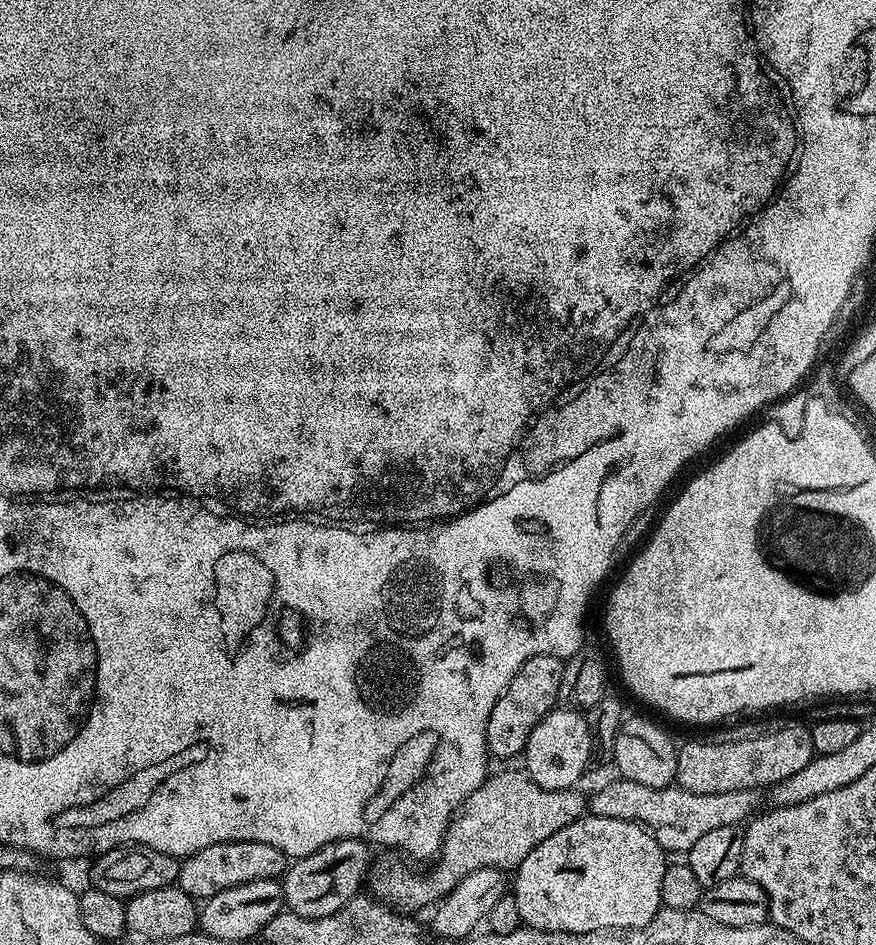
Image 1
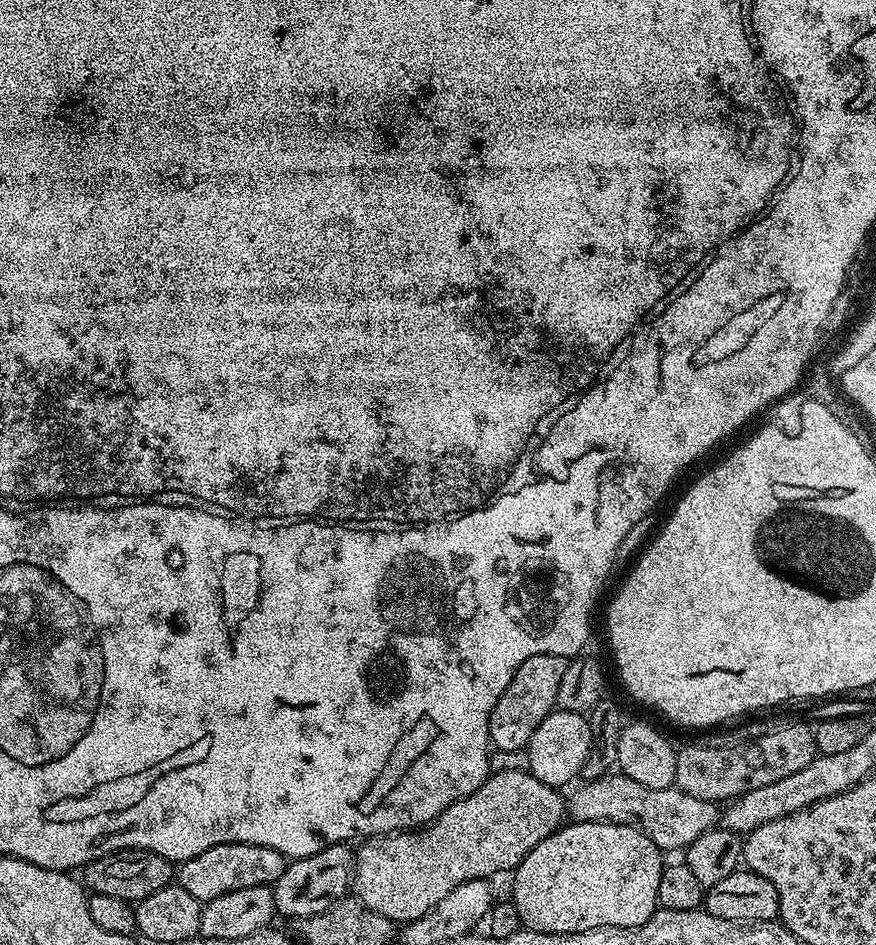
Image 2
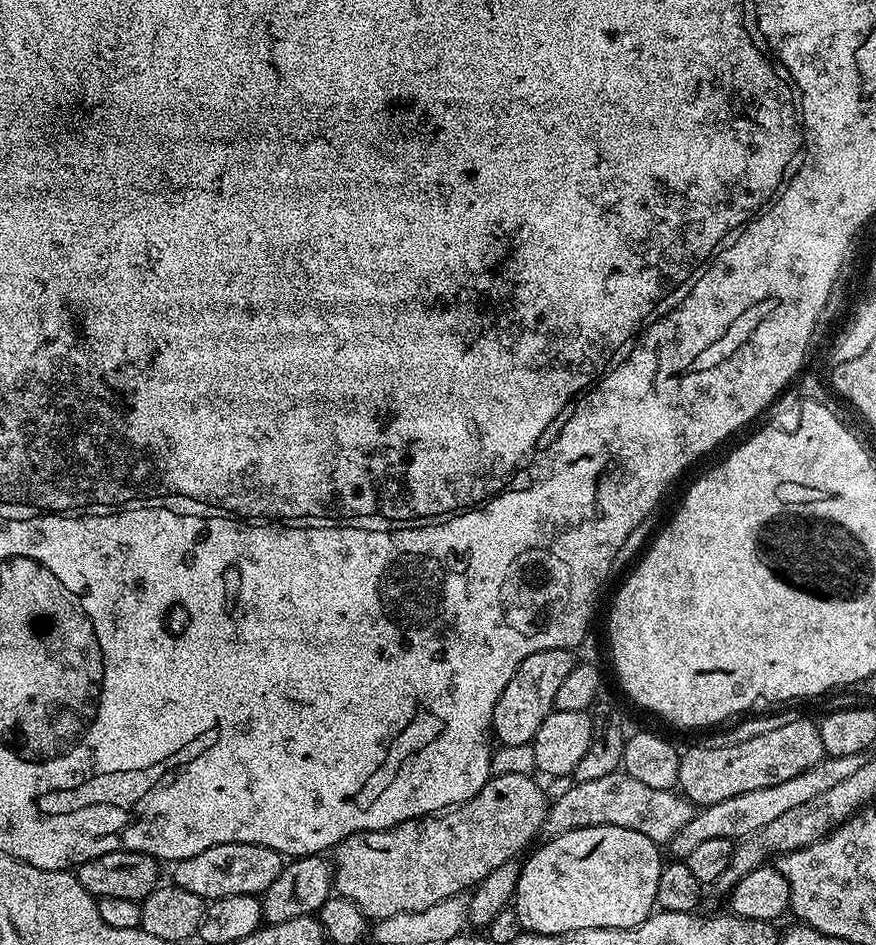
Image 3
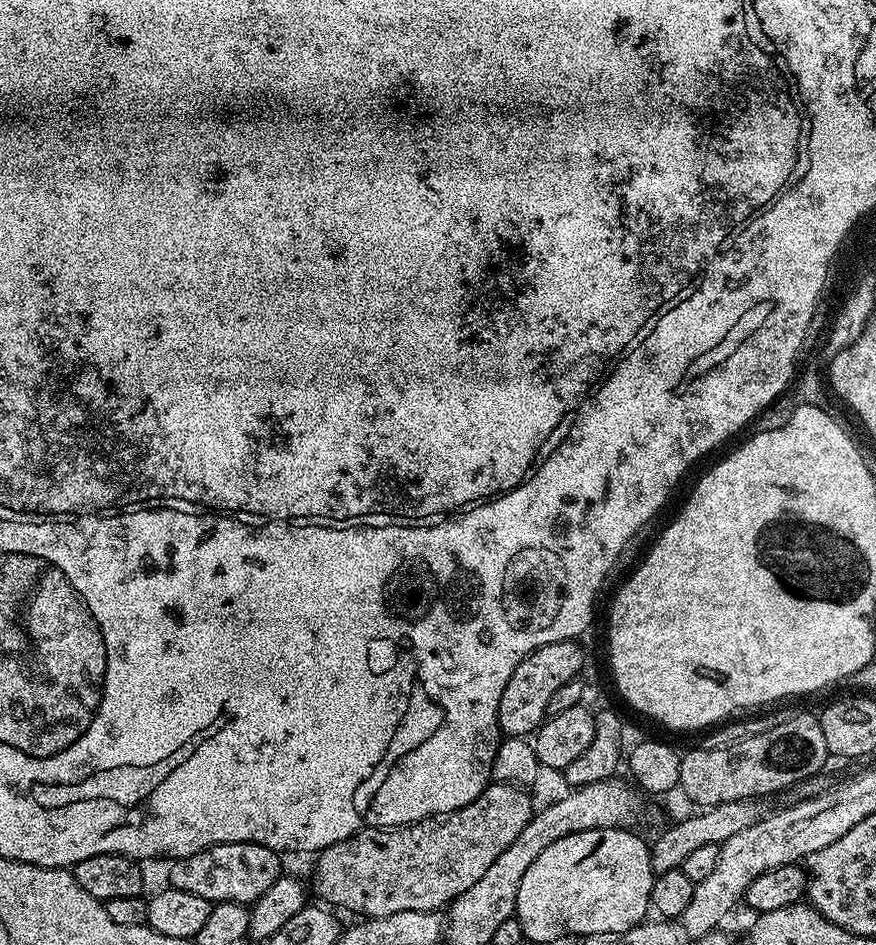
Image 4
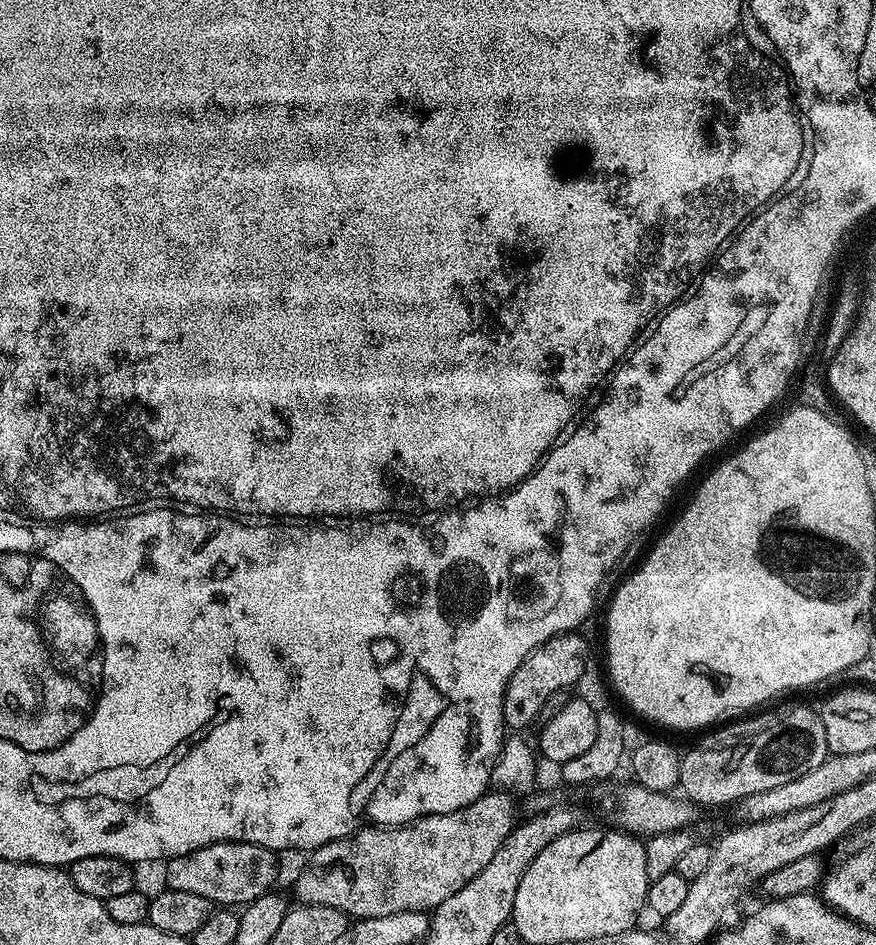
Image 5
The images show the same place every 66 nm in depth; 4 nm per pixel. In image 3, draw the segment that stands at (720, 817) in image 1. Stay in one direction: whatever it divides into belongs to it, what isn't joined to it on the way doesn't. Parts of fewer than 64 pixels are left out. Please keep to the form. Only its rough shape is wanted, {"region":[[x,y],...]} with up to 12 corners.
{"region":[[623,770],[575,782],[543,831],[622,826],[667,845],[694,815]]}

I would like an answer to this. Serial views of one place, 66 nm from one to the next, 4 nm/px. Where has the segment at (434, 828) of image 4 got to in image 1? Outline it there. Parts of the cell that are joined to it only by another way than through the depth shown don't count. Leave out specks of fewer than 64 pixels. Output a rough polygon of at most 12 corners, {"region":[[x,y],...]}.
{"region":[[489,775],[436,868],[377,855],[371,895],[416,914],[474,870],[516,869],[585,812],[576,788]]}

